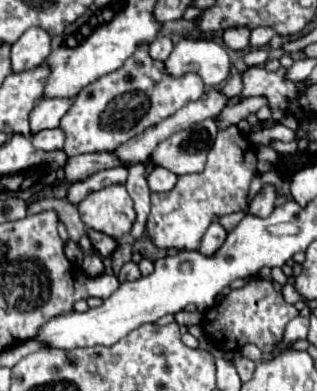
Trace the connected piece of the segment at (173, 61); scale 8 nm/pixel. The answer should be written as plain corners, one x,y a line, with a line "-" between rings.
182,38
166,60
168,74
182,76
186,72
196,72
202,76
206,88
218,88
224,80
228,80
230,68
232,62
226,54
226,48
204,38

